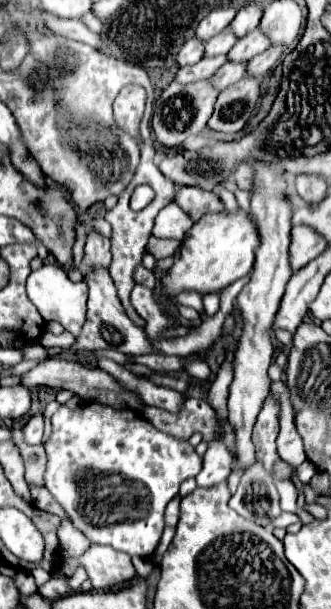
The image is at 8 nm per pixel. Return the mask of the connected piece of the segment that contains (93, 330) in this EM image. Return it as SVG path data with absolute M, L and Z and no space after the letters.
M92 268L84 276L88 284L88 310L86 310L86 322L82 326L80 336L76 338L72 348L64 348L62 354L72 354L78 350L98 350L98 348L112 348L124 354L150 354L150 342L142 328L138 328L126 314L124 308L116 296L114 282L108 274L108 268Z

